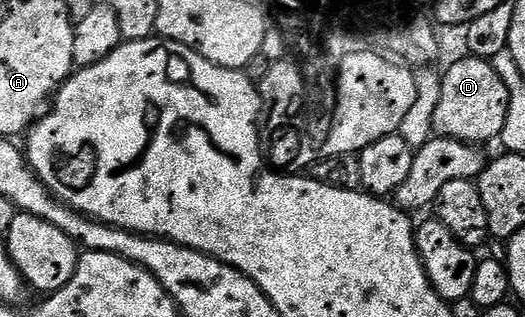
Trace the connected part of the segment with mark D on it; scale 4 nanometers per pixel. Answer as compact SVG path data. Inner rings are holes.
M468 54L467 59L459 59L448 71L442 72L443 84L441 97L433 113L432 129L436 136L445 139L456 139L462 143L484 145L490 139L498 140L505 129L505 117L509 117L509 89L505 89L505 81L497 73L494 62L490 59L480 59Z

